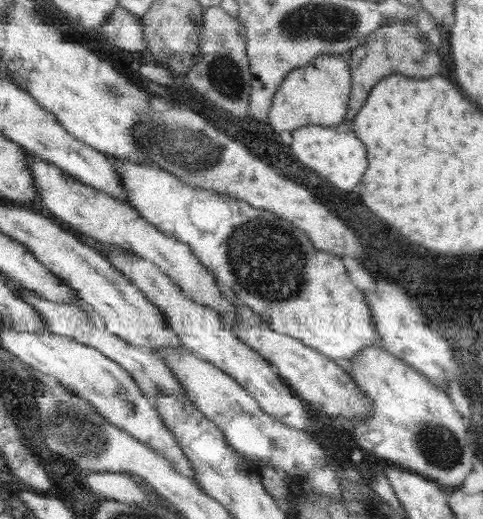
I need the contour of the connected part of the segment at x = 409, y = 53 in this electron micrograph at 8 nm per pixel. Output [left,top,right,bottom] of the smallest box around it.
[345,18,441,119]

